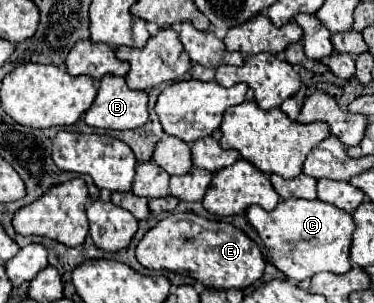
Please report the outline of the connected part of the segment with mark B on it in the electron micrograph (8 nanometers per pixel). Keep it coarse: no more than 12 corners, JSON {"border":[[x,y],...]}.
{"border":[[105,75],[83,119],[101,129],[137,129],[147,93]]}

